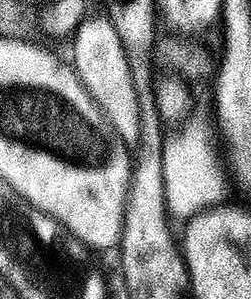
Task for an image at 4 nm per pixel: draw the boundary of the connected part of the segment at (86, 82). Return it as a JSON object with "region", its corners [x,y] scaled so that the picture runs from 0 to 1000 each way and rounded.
{"region":[[[367,57],[339,64],[291,124],[299,151],[283,211],[323,278],[351,298],[355,318],[430,388],[450,391],[466,351],[522,351],[546,338],[526,278],[522,214],[454,74]]]}

